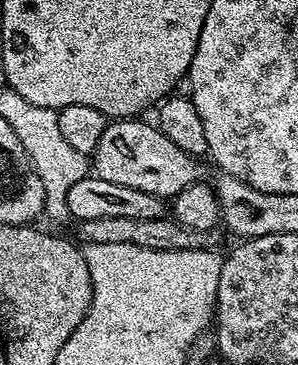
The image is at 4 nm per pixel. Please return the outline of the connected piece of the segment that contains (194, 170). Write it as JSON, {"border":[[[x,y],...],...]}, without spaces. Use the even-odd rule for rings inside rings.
{"border":[[[114,119],[107,124],[92,155],[93,172],[100,179],[108,179],[108,183],[120,183],[120,187],[136,187],[136,191],[148,191],[148,195],[173,199],[184,187],[199,180],[199,162],[180,151],[157,124],[149,125],[142,120],[146,119]]]}

